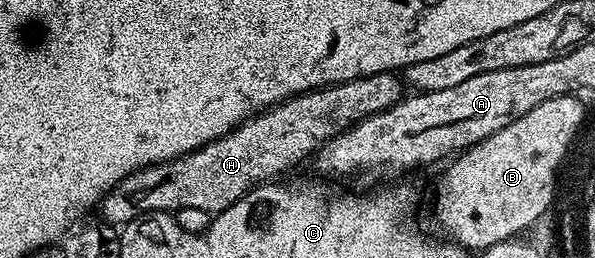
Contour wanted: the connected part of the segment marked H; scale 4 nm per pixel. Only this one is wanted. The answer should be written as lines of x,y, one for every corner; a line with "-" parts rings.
396,72
376,73
351,79
347,83
313,89
297,97
288,97
286,101
280,101
278,105
256,113
254,117
231,130
226,137
209,141
203,147
170,161
161,161
157,165
136,169
118,185
111,187
108,195
101,200
100,216
114,227
124,227
134,217
144,213
176,214
177,210
183,207
199,207
199,211
207,211
211,215
222,213
224,209
241,200
250,189
262,183
272,182
280,178
277,176
287,172
292,165
299,164
307,157
312,158
326,141
337,137
353,125
358,125
363,119
379,115
379,111
387,111
391,106
398,105
403,99
401,89
403,90
403,81

